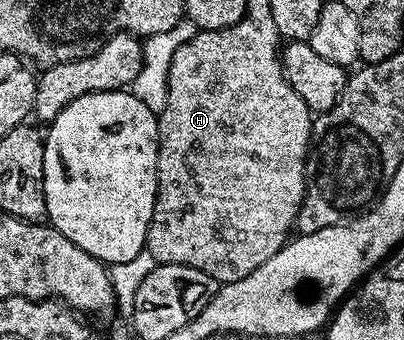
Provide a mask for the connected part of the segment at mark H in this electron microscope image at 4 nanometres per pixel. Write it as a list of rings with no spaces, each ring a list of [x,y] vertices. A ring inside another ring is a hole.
[[[245,17],[239,19],[234,25],[223,27],[217,31],[197,30],[194,37],[190,37],[176,50],[168,69],[168,96],[166,105],[158,112],[160,125],[160,152],[156,162],[156,200],[154,201],[154,213],[148,226],[147,249],[155,257],[157,264],[173,263],[174,265],[186,265],[214,277],[217,284],[242,281],[258,265],[270,261],[274,253],[284,248],[289,242],[290,234],[296,225],[296,219],[300,216],[300,207],[304,204],[304,196],[310,182],[310,144],[312,142],[313,112],[308,110],[306,101],[294,93],[284,75],[282,55],[276,51],[278,36],[274,21],[267,17],[251,19]]]

